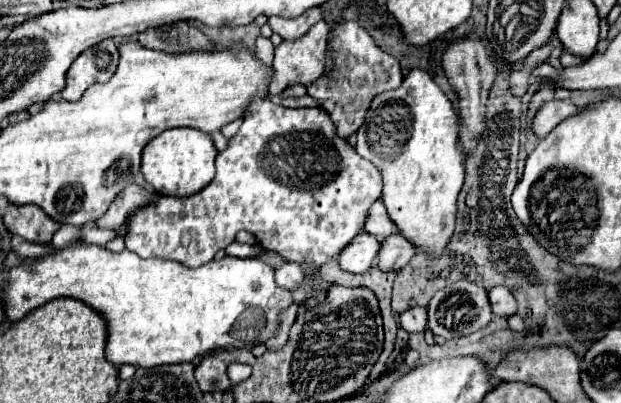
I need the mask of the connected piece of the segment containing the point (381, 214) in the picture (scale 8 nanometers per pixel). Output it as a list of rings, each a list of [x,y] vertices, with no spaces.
[[[376,201],[372,207],[370,207],[370,215],[366,219],[366,225],[364,225],[364,231],[370,233],[370,235],[376,235],[376,237],[388,237],[396,231],[396,225],[392,225],[392,219],[388,219],[388,211],[384,209],[382,205],[384,201]]]

